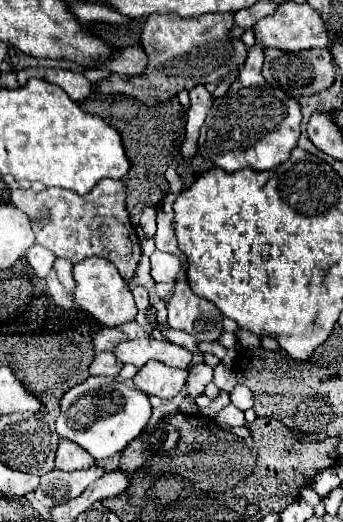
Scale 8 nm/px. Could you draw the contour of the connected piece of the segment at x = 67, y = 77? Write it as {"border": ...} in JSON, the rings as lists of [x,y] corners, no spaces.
{"border":[[[23,68],[17,72],[19,86],[23,86],[29,78],[47,80],[47,82],[59,86],[75,102],[83,100],[91,94],[91,82],[83,74],[75,74],[75,72],[65,70],[65,68]]]}

